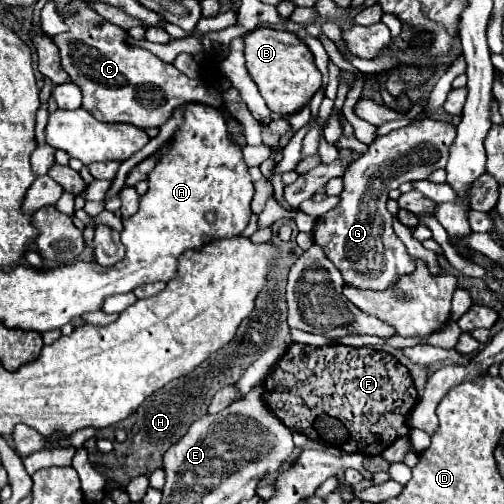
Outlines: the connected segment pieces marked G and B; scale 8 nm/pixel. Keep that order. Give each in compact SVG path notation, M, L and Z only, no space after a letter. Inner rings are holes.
M424 119L422 123L376 137L376 141L368 145L368 151L348 167L340 203L316 219L312 233L314 243L322 247L334 267L340 269L344 285L360 289L388 289L396 279L400 279L400 275L410 275L416 269L404 243L392 231L393 215L386 207L388 191L398 189L406 181L420 181L420 175L444 169L454 137L456 125Z
M260 27L244 37L246 43L246 67L252 81L258 85L268 109L278 117L288 117L298 113L302 107L310 103L314 93L320 89L322 75L314 65L314 57L304 41L300 41L294 33L276 31Z

